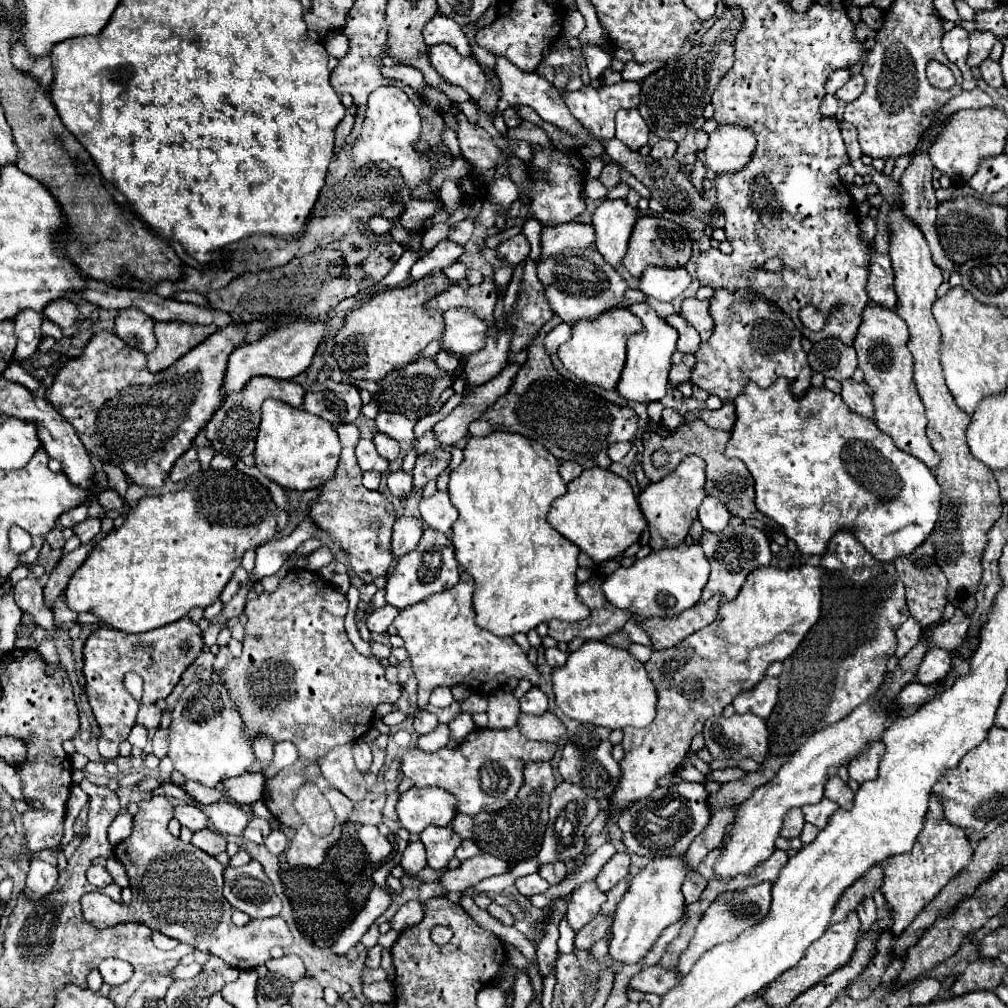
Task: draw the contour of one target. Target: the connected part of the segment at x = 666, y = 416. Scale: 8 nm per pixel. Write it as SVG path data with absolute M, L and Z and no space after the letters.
M669 408L663 410L662 420L663 423L672 431L684 423L683 416Z

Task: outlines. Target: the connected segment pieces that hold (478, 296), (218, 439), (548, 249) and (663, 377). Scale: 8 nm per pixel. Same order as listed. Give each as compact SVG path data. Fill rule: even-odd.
M483 279L483 283L467 287L467 289L455 283L447 291L429 299L427 307L439 309L439 311L447 311L453 307L465 307L465 309L471 309L475 315L479 315L479 319L485 319L489 327L495 327L493 309L495 309L497 297L499 297L499 287L495 285L495 281Z
M255 377L247 383L247 387L241 393L233 393L225 399L225 403L215 411L213 419L205 425L205 435L211 441L213 449L219 451L221 455L239 459L245 455L251 455L255 449L255 437L253 433L259 429L259 409L261 403L269 397L279 399L291 407L301 407L303 403L303 395L305 389L295 383L295 381L279 381L279 379L271 379L271 377Z
M565 223L557 227L547 227L541 233L541 259L569 247L589 247L593 241L595 229L591 223Z
M639 303L639 305L633 305L631 311L641 319L643 331L633 333L627 339L627 363L625 363L625 369L621 373L621 381L617 385L617 391L629 401L643 401L643 403L659 401L667 393L667 377L669 377L669 369L671 369L671 355L675 353L675 343L677 343L679 335L649 305Z

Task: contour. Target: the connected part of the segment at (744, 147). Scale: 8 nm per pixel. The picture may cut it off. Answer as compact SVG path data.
M717 127L709 135L705 149L705 165L715 173L735 173L743 169L755 151L755 133L747 127Z

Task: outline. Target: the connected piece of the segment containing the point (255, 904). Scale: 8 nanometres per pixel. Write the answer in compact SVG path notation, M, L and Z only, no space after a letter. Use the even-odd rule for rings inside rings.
M249 861L243 867L225 867L225 897L227 901L247 913L251 919L265 919L265 917L277 917L281 913L281 899L275 895L273 883L263 871L263 865L257 861Z

